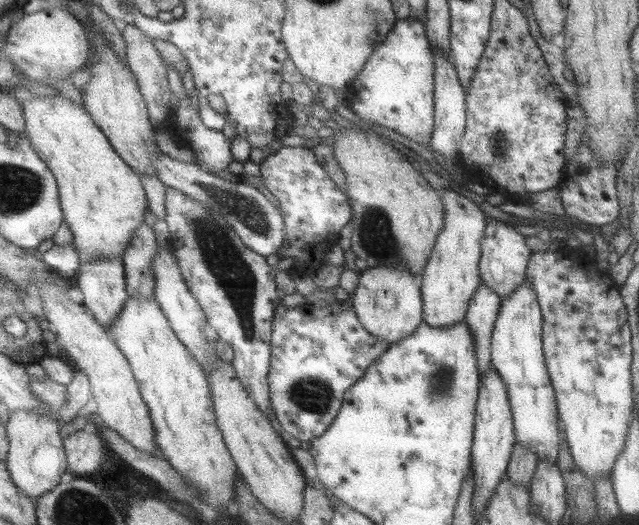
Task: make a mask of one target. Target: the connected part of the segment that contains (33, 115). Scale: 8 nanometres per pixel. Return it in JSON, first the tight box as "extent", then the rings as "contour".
{"extent":[23,92,150,265],"contour":[[[56,92],[51,96],[33,95],[30,101],[23,103],[23,109],[27,120],[27,137],[52,169],[60,185],[65,221],[75,236],[72,245],[81,254],[81,263],[85,265],[99,258],[123,258],[140,225],[145,223],[147,209],[150,209],[148,191],[142,177],[117,153],[104,130],[96,124],[84,105],[75,105]]]}

